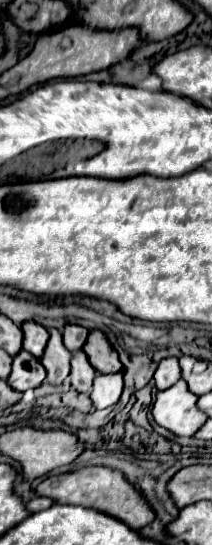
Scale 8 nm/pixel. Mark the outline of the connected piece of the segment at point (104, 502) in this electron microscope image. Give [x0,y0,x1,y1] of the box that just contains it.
[38,465,156,529]

